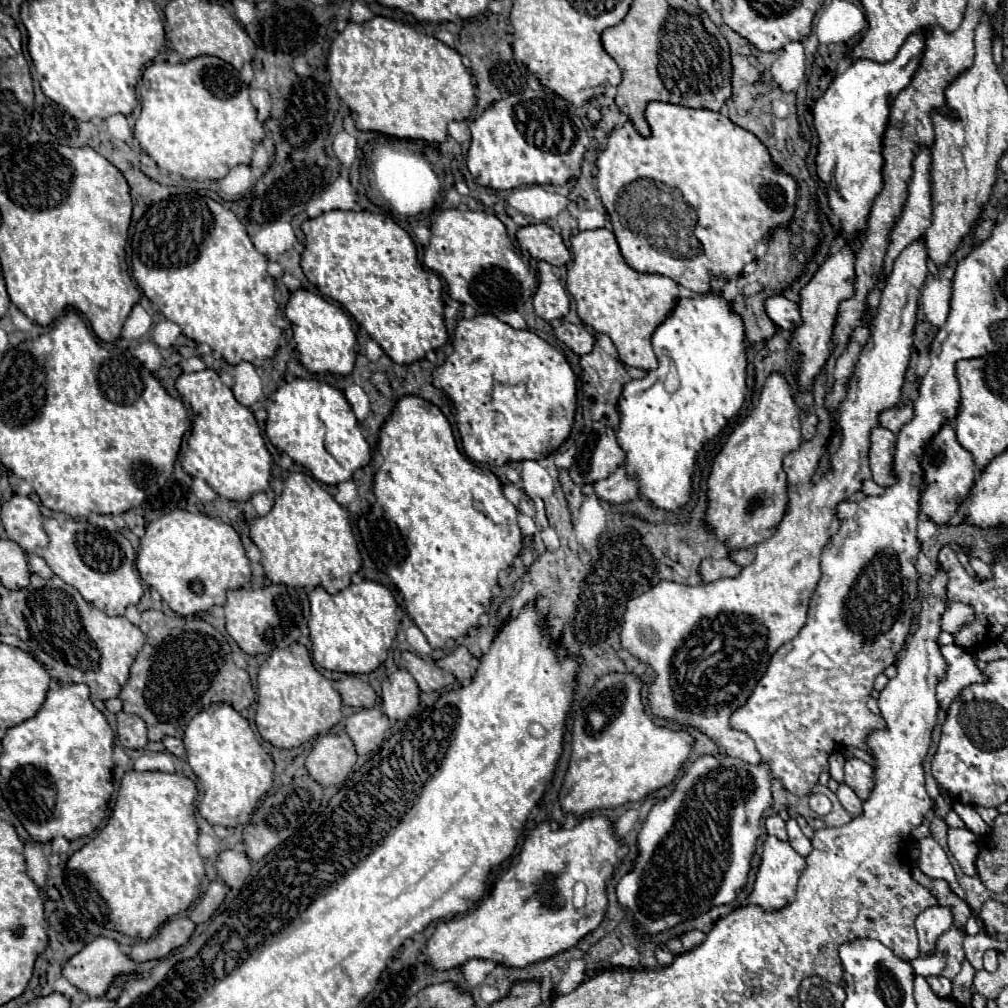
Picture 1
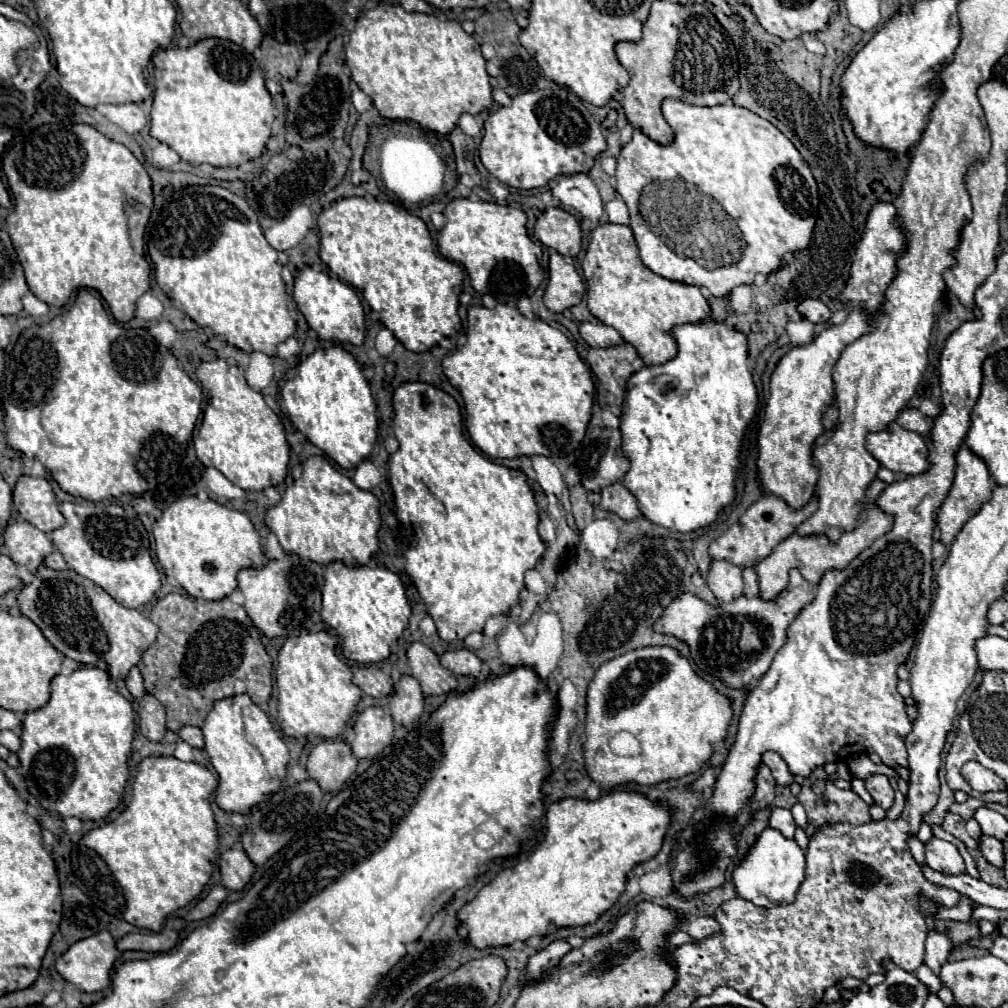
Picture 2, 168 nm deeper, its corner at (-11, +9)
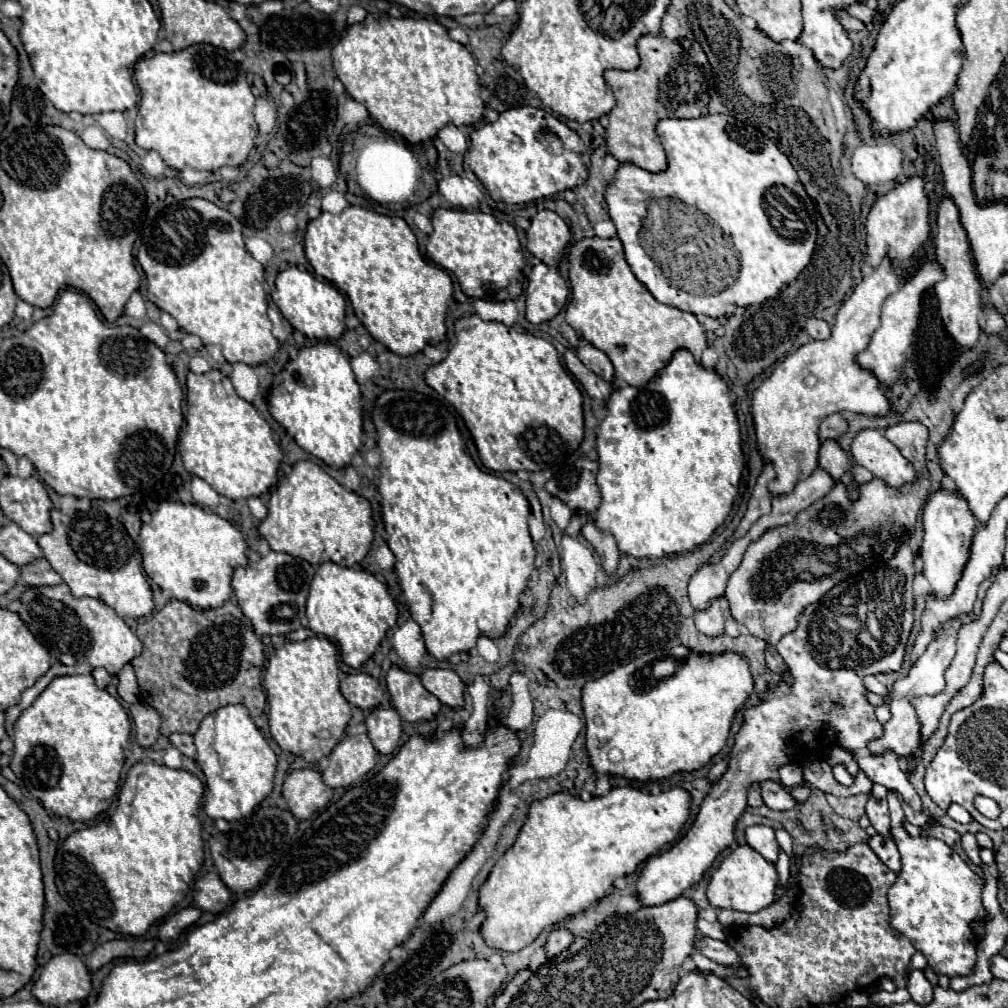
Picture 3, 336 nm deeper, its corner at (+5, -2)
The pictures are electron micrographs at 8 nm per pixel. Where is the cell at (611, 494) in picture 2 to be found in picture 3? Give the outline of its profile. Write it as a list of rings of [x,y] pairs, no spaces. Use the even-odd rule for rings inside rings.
[[[594,521],[586,523],[580,531],[592,545],[594,549],[598,551],[600,559],[602,559],[602,567],[606,573],[614,573],[616,567],[618,567],[618,557],[620,557],[620,551],[616,547],[616,539],[612,539],[612,535],[608,535],[608,531],[600,531],[596,527]]]

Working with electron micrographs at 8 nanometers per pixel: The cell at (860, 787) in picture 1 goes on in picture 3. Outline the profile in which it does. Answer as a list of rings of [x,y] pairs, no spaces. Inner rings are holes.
[[[874,785],[872,793],[866,803],[866,815],[872,823],[872,827],[888,837],[890,835],[890,815],[888,815],[888,803],[886,803],[886,789],[882,785]]]

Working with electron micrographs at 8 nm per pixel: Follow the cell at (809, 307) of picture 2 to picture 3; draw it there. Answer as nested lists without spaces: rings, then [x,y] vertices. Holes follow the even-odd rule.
[[[816,317],[806,319],[804,331],[806,331],[812,339],[828,339],[828,337],[830,337],[830,325],[828,325],[826,321],[822,321],[822,319],[816,319]]]

